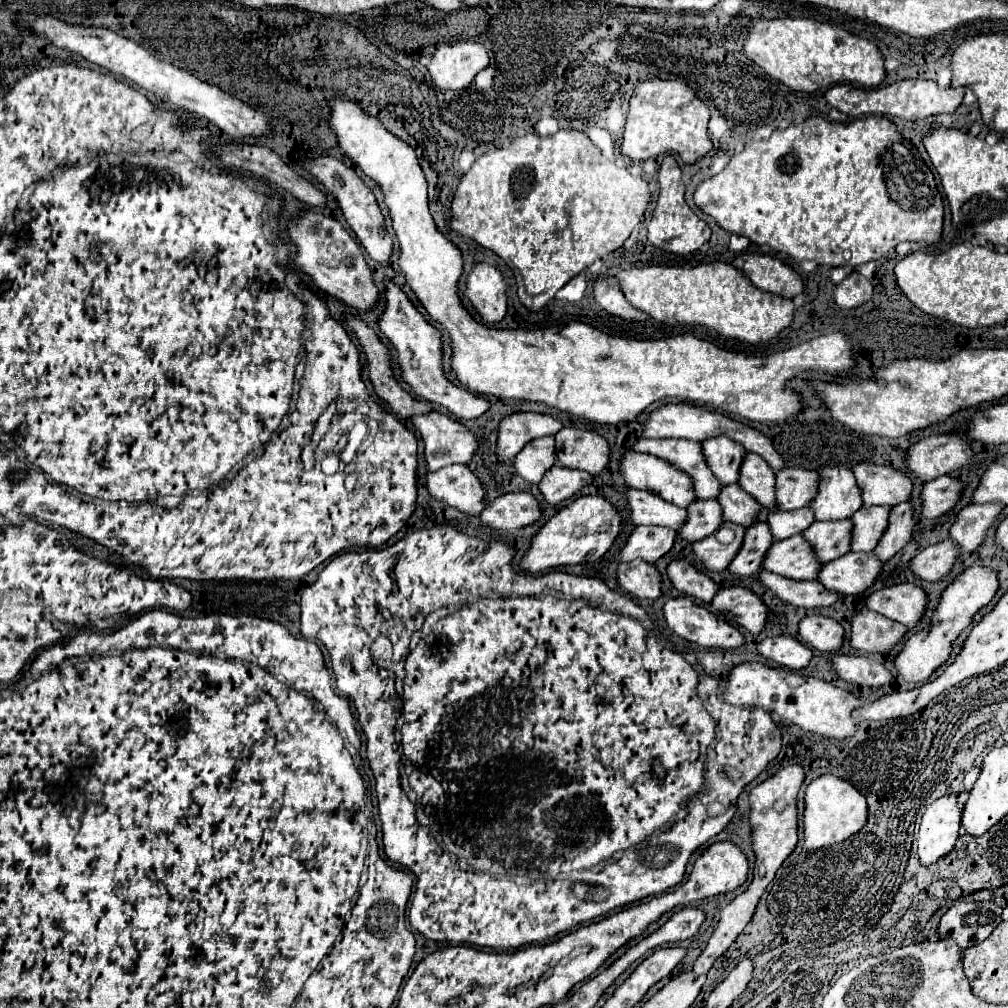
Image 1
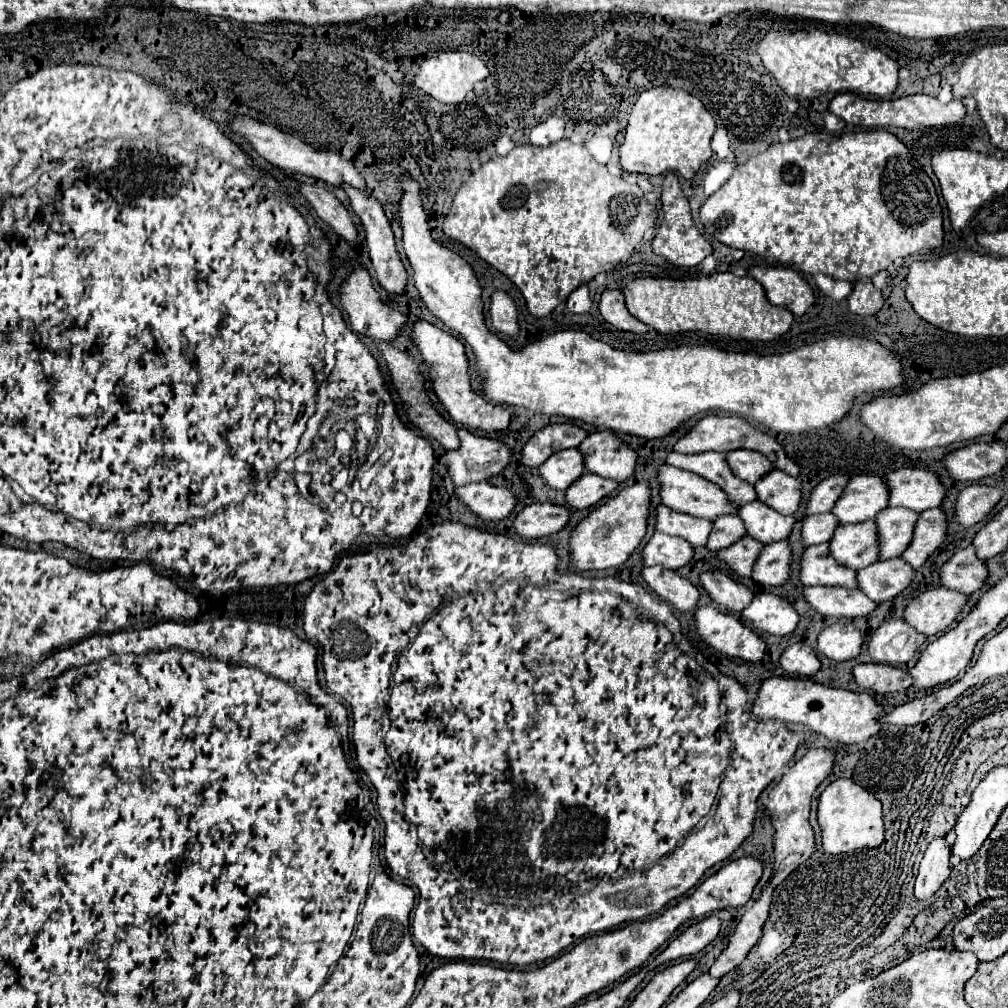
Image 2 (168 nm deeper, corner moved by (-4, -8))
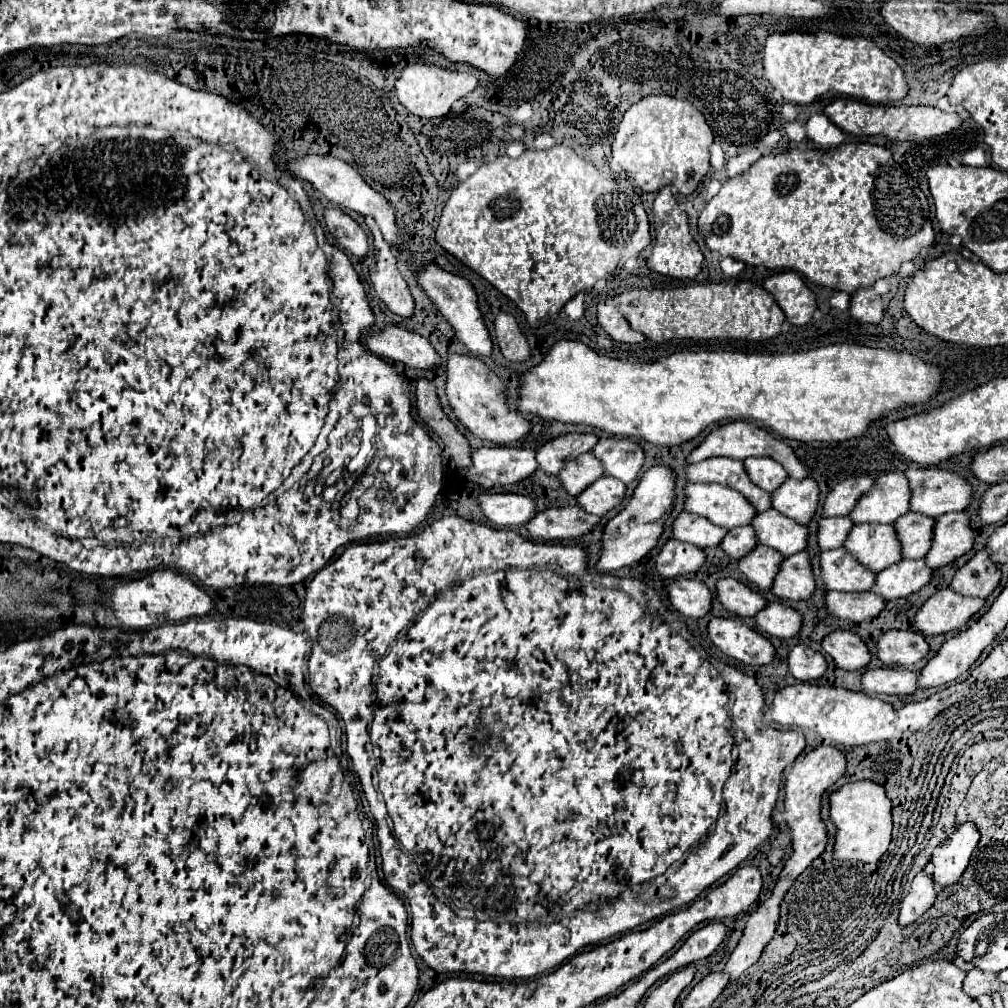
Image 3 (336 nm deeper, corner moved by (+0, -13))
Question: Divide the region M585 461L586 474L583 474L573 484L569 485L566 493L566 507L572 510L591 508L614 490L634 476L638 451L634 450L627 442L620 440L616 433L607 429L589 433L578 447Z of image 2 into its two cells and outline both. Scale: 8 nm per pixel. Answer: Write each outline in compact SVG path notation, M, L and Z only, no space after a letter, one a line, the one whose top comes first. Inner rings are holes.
M607 429L589 433L582 444L578 447L585 461L585 469L603 478L616 480L624 483L634 476L636 463L638 461L638 451L634 450L627 442L620 440L616 433Z
M586 471L586 474L580 476L565 491L566 507L572 510L591 508L617 490L619 486L620 482L616 480L603 478L603 476Z

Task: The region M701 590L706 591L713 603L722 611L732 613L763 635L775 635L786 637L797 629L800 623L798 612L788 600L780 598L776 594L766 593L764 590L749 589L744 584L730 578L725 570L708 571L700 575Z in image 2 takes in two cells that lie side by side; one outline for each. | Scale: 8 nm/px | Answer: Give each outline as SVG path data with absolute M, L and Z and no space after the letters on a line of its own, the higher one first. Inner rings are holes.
M725 570L708 571L700 575L701 590L706 591L713 603L722 611L739 616L757 590L749 589L744 584L730 578Z
M762 589L741 611L739 618L760 634L777 637L792 634L800 623L798 612L788 600Z

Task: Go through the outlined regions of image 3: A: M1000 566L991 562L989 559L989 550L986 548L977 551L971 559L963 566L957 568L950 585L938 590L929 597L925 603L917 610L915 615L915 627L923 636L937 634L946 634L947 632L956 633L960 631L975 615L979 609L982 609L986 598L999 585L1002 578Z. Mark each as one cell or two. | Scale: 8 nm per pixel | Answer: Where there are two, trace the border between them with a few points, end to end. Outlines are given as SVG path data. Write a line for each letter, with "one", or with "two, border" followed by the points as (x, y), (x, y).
A: two, border (947, 586), (960, 594), (984, 599)

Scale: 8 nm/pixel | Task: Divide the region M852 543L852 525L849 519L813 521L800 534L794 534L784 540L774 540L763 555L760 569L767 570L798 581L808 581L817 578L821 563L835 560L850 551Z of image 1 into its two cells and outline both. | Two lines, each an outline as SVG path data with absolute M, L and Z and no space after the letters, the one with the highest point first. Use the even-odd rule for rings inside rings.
M849 519L813 521L802 535L813 547L817 559L826 563L850 551L852 525Z
M802 533L774 540L760 564L760 569L798 581L816 579L820 568L821 562Z

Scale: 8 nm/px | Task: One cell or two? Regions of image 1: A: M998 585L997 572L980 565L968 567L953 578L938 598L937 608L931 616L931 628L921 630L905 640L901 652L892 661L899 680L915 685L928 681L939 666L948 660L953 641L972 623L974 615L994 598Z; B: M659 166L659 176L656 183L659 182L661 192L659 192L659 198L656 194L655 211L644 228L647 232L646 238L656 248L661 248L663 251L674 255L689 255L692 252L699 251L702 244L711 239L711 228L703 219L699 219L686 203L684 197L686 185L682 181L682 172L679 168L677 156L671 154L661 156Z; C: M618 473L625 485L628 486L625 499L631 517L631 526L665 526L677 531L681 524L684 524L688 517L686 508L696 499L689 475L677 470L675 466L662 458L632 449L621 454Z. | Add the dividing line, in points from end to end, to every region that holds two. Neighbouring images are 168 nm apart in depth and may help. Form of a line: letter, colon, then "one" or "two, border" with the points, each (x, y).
A: one
B: one
C: two, border (628, 488), (632, 487), (651, 491), (685, 509)

